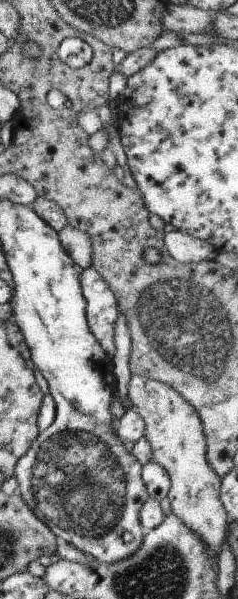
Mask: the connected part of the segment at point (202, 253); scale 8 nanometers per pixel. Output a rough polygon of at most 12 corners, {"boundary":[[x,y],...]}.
{"boundary":[[176,230],[163,234],[165,251],[179,263],[213,261],[207,241]]}

